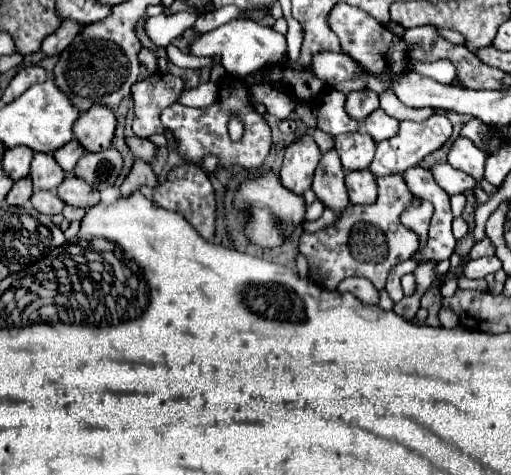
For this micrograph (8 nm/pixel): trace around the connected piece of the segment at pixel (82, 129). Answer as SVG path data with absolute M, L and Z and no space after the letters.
M91 106L75 122L75 138L89 152L101 152L111 146L117 128L115 112L107 106Z

